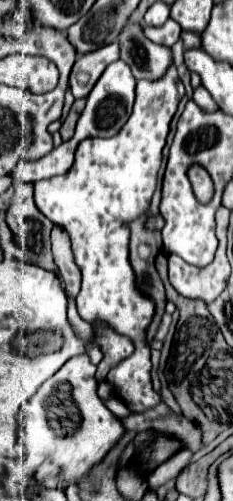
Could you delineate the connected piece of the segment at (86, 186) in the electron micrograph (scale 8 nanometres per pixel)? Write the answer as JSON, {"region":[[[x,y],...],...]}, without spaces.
{"region":[[[170,67],[168,73],[166,73],[162,79],[158,79],[158,81],[138,81],[138,85],[136,85],[134,113],[130,115],[128,123],[122,127],[122,131],[120,131],[118,135],[114,135],[114,137],[110,137],[110,139],[84,139],[84,141],[78,145],[74,165],[70,167],[68,173],[64,173],[64,175],[56,175],[56,177],[50,177],[50,179],[42,179],[42,181],[34,183],[34,189],[36,189],[36,191],[34,191],[36,207],[38,207],[38,209],[40,209],[40,211],[42,211],[52,223],[64,227],[64,229],[70,233],[70,239],[72,239],[72,251],[74,251],[76,263],[78,263],[78,267],[80,267],[80,271],[82,271],[82,289],[80,289],[80,293],[78,293],[78,297],[76,297],[76,307],[78,307],[80,317],[82,317],[84,321],[88,321],[90,325],[106,325],[106,327],[114,329],[118,335],[128,337],[128,339],[136,345],[136,351],[134,351],[130,357],[126,357],[124,361],[116,363],[116,365],[110,369],[108,377],[106,377],[108,383],[110,383],[110,387],[112,387],[112,391],[116,393],[116,397],[120,397],[132,413],[142,413],[142,411],[146,411],[146,409],[156,407],[158,403],[162,403],[162,397],[152,389],[152,375],[150,375],[150,373],[152,373],[150,345],[148,345],[148,341],[146,341],[146,331],[148,331],[148,327],[150,327],[150,323],[152,323],[152,319],[154,319],[154,301],[150,301],[150,297],[146,297],[144,293],[138,293],[138,285],[136,285],[136,281],[134,281],[134,269],[132,269],[130,259],[128,259],[130,223],[132,223],[134,219],[146,215],[148,209],[150,209],[150,199],[152,199],[152,195],[154,195],[154,191],[156,191],[156,185],[158,185],[158,171],[160,171],[160,165],[162,165],[162,149],[164,149],[164,145],[166,145],[166,137],[168,137],[168,131],[170,131],[170,121],[172,121],[172,117],[174,117],[174,113],[176,113],[176,107],[178,107],[178,103],[180,103],[182,97],[184,97],[184,85],[182,85],[182,81],[178,79],[174,67]]]}

